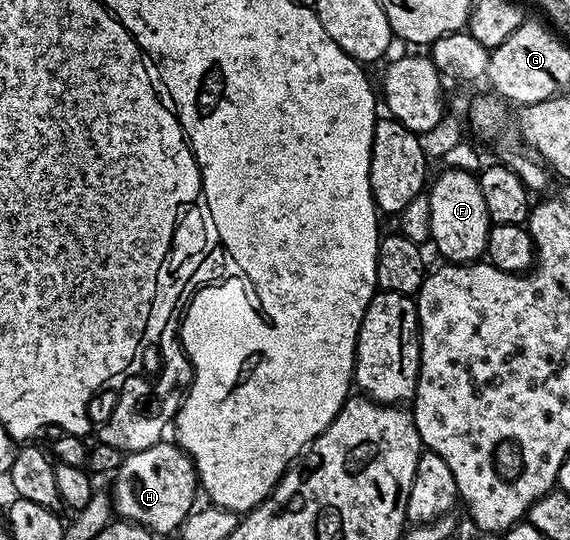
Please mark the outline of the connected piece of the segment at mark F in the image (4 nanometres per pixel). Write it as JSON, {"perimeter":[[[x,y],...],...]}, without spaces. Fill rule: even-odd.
{"perimeter":[[[445,168],[431,178],[427,186],[428,202],[430,203],[430,223],[428,232],[431,244],[436,244],[438,252],[444,256],[443,260],[448,263],[476,263],[485,256],[488,248],[488,231],[490,222],[486,211],[486,199],[482,196],[479,176],[475,173],[467,173],[461,169]]]}

